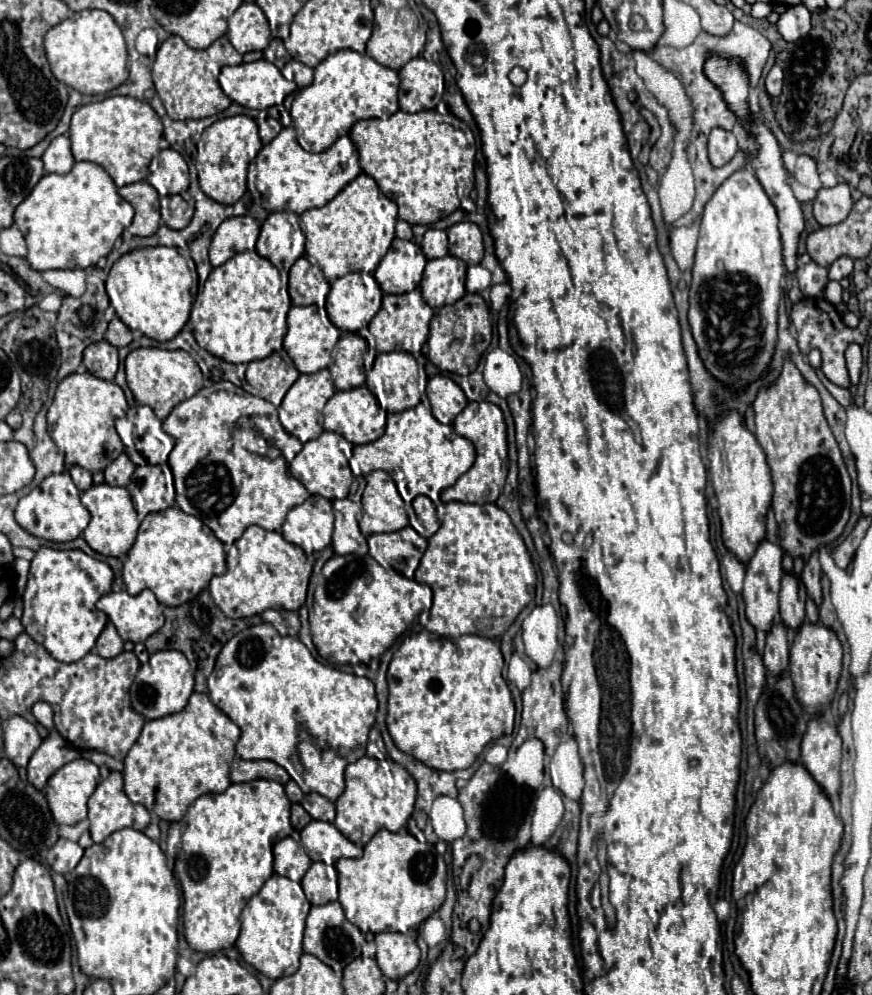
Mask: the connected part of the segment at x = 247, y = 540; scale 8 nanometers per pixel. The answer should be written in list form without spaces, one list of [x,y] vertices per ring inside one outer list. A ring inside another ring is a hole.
[[[251,525],[234,545],[237,549],[230,549],[227,553],[227,573],[213,577],[209,583],[215,605],[227,617],[253,617],[265,609],[297,611],[301,605],[305,605],[313,570],[305,568],[305,561],[316,559],[313,553],[307,555],[301,547],[287,543],[281,533],[265,531],[259,525]]]

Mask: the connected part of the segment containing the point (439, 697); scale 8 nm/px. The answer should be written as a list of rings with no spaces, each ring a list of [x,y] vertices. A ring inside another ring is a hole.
[[[427,631],[407,637],[395,651],[387,671],[387,729],[397,749],[413,755],[415,759],[427,763],[427,767],[437,771],[467,769],[481,755],[487,743],[513,731],[515,705],[501,669],[503,655],[497,641],[493,639],[479,635],[463,635],[459,639],[429,639]]]

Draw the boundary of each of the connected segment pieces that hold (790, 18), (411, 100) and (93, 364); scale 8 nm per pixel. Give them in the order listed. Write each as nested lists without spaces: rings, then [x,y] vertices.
[[[805,5],[789,7],[781,15],[781,19],[777,23],[777,29],[783,35],[783,39],[787,39],[787,41],[795,41],[795,39],[807,35],[807,31],[811,29],[811,13],[809,13],[809,9]]]
[[[423,57],[411,59],[399,71],[398,102],[401,111],[419,113],[425,109],[435,109],[443,98],[443,70],[434,61]]]
[[[99,341],[99,343],[91,343],[85,351],[83,351],[83,365],[87,367],[87,371],[99,379],[107,379],[111,381],[117,373],[117,347],[113,347],[107,341]]]

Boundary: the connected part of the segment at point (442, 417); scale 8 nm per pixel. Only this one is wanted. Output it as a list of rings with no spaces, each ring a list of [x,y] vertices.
[[[441,373],[427,381],[427,397],[431,401],[435,419],[443,425],[451,425],[453,419],[467,405],[467,397],[463,389],[451,377],[441,375]]]

